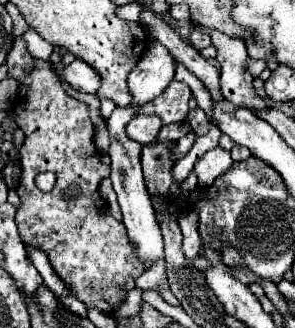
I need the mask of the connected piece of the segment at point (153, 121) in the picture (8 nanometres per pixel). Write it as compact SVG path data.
M135 116L125 128L127 136L139 144L153 142L159 130L161 130L161 120L157 116Z

